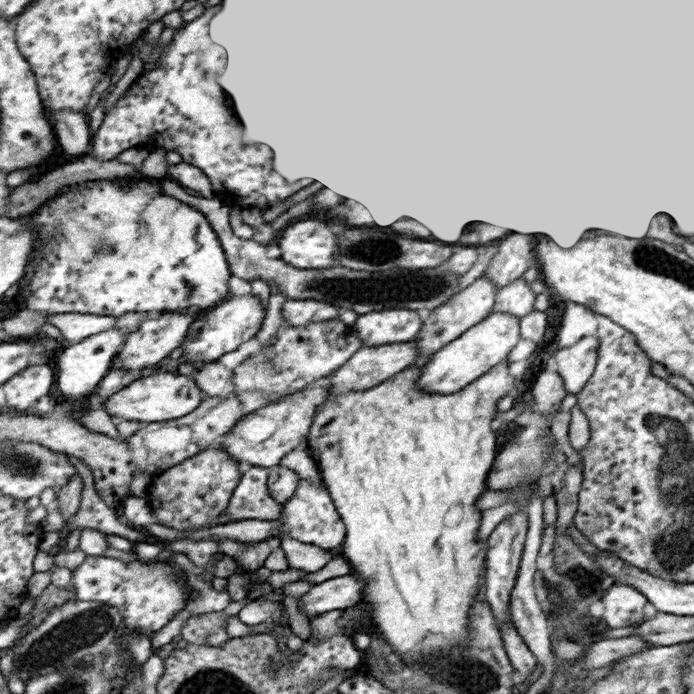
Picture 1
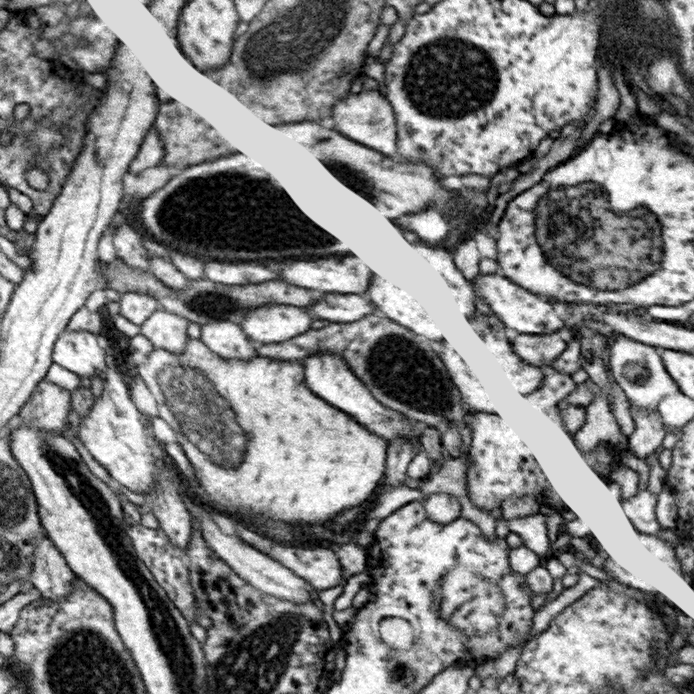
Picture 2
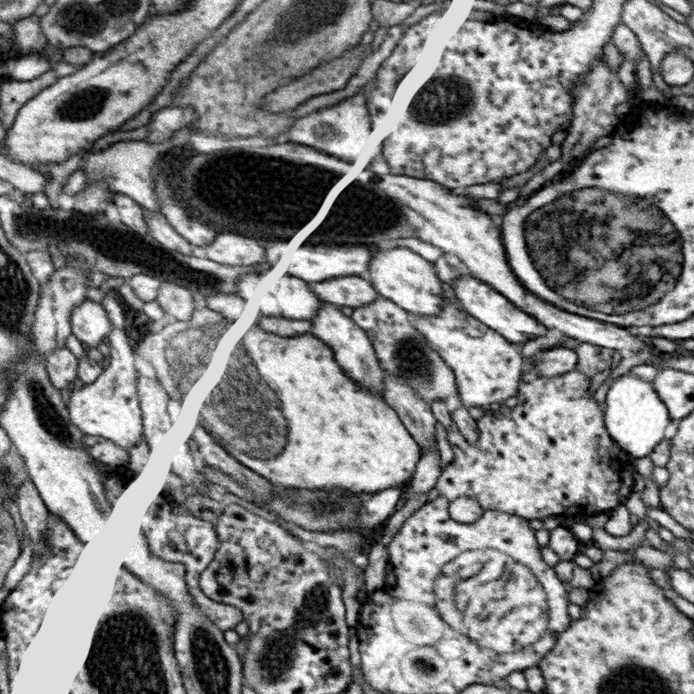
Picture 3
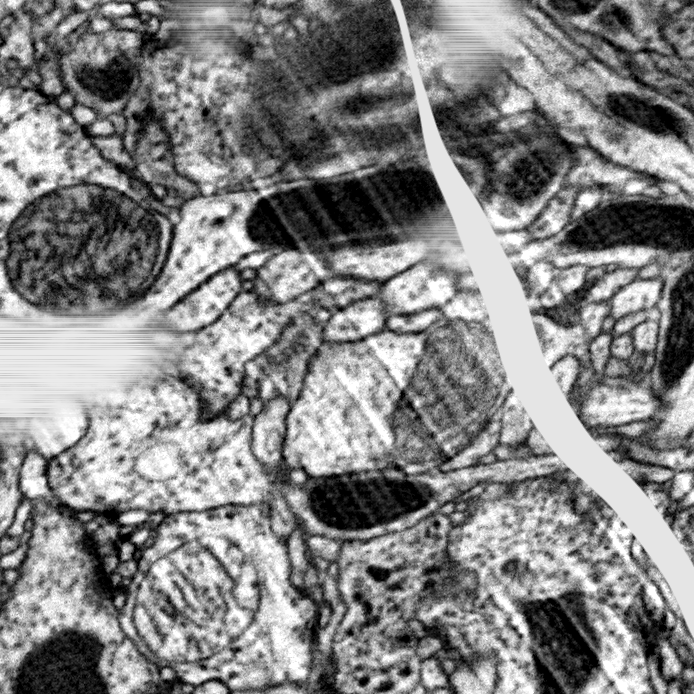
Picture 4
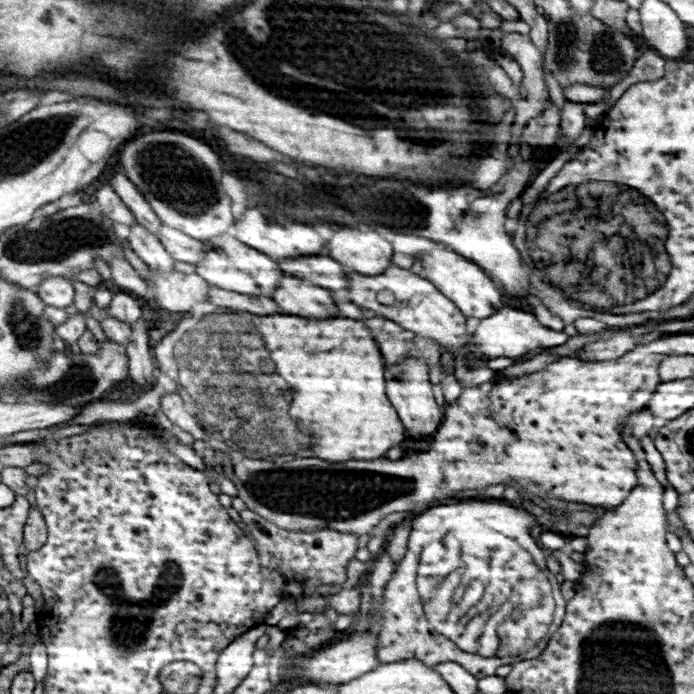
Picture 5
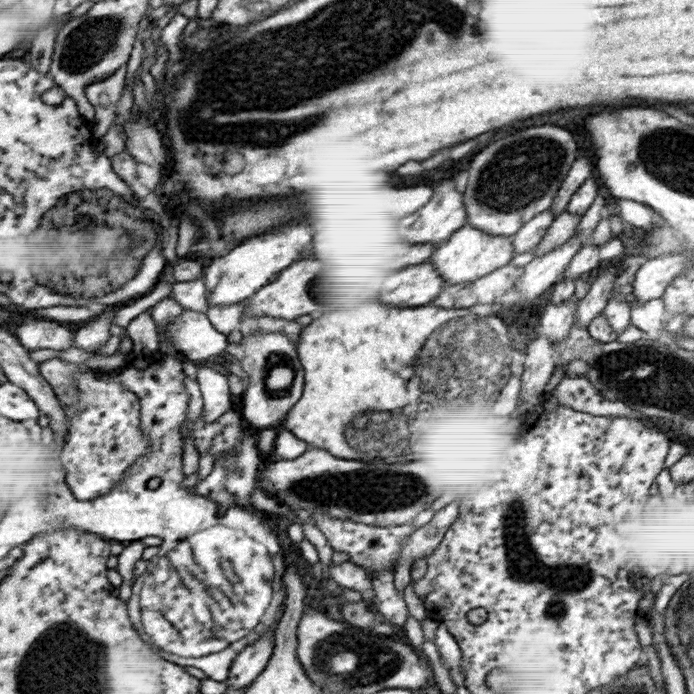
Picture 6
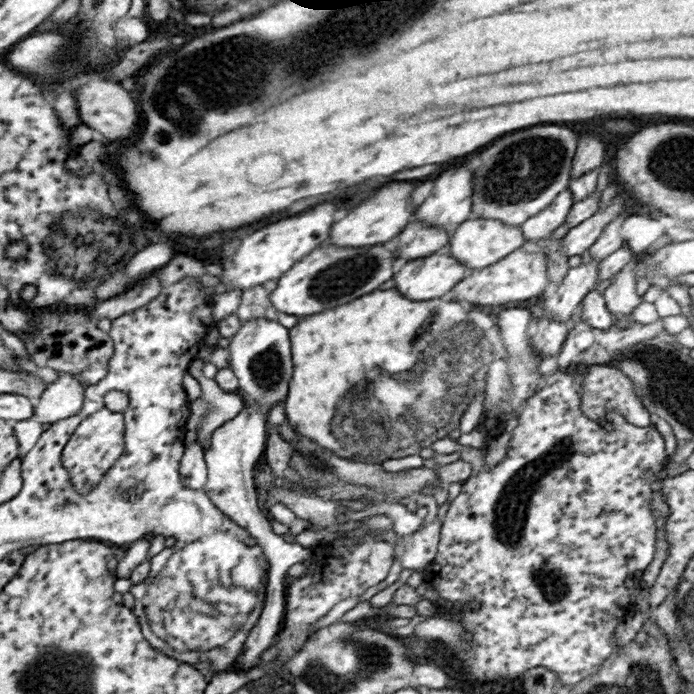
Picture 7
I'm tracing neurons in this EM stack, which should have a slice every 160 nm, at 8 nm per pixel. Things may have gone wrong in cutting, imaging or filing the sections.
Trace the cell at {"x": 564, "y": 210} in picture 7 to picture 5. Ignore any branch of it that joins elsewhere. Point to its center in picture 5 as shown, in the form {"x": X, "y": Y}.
{"x": 182, "y": 248}

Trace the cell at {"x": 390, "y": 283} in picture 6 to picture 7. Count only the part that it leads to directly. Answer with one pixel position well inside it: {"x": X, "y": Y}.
{"x": 420, "y": 280}

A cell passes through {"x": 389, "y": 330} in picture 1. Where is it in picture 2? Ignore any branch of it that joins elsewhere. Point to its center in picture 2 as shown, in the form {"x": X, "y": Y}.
{"x": 277, "y": 323}

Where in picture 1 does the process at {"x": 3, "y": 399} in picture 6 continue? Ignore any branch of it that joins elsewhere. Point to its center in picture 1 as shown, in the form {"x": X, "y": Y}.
{"x": 38, "y": 382}

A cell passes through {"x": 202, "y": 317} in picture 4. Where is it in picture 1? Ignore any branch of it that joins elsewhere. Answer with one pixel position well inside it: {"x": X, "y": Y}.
{"x": 157, "y": 339}

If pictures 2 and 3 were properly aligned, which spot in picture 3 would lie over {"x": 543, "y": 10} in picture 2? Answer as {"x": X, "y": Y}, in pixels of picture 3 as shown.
{"x": 545, "y": 24}

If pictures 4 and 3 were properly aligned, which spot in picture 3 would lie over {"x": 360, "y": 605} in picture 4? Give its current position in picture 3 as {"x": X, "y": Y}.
{"x": 323, "y": 600}

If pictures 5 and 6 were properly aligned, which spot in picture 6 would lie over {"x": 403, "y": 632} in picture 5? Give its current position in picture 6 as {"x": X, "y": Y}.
{"x": 290, "y": 632}

